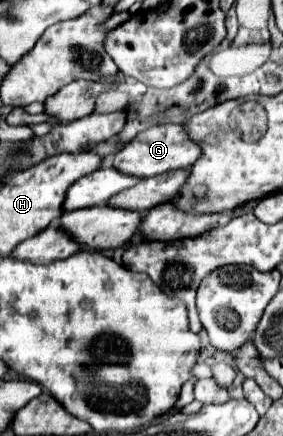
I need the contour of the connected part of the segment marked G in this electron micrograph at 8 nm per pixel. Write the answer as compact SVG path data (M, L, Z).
M168 123L168 125L156 125L142 133L138 133L130 143L126 143L116 155L114 155L114 169L134 175L134 177L154 177L172 169L186 169L192 167L196 157L200 157L200 145L190 139L190 135L184 131L182 125Z

